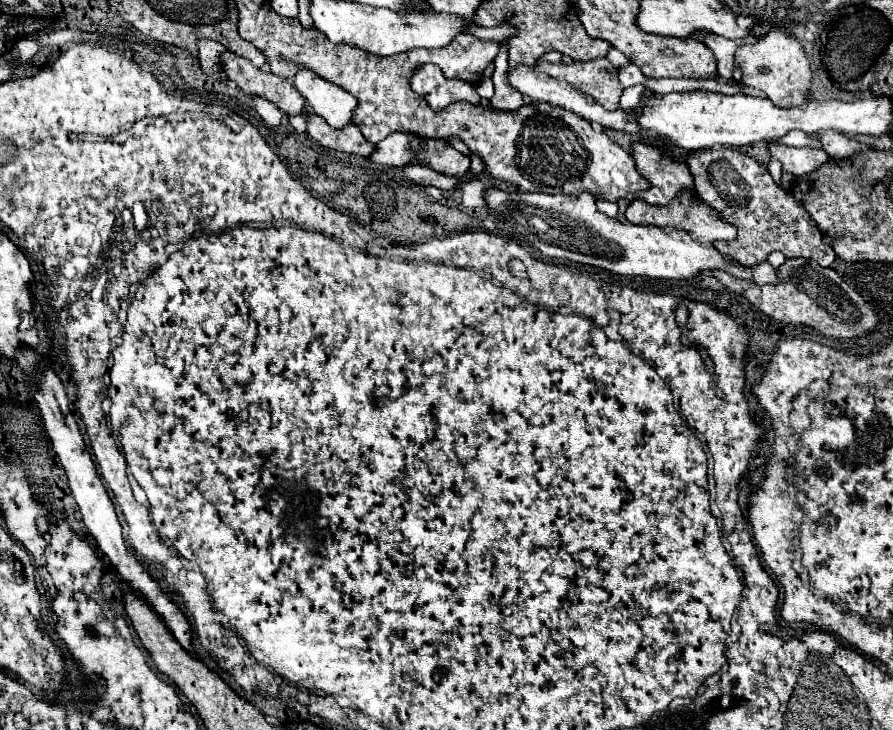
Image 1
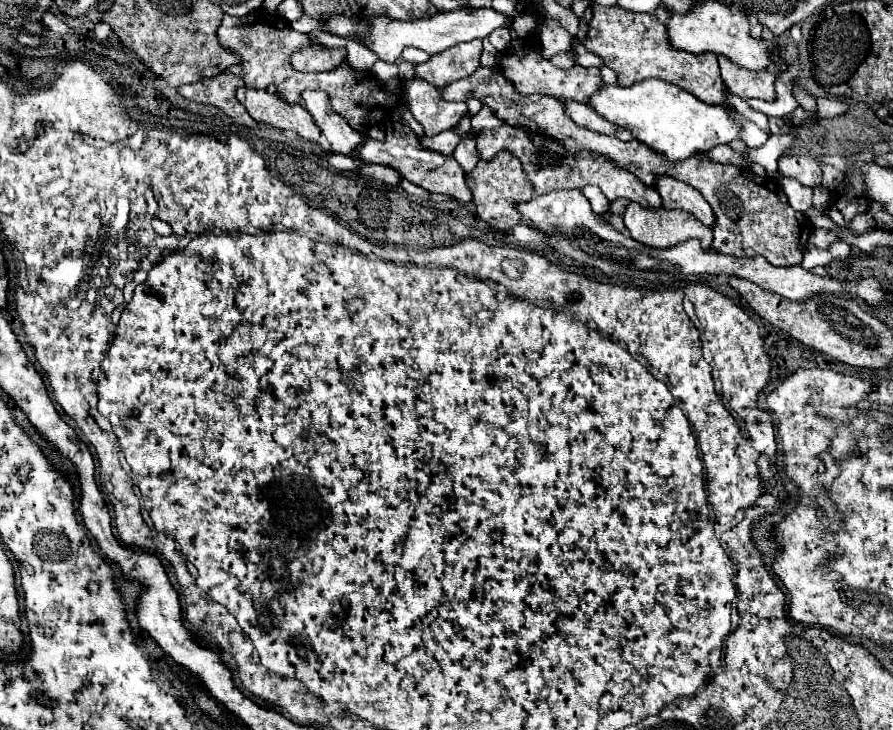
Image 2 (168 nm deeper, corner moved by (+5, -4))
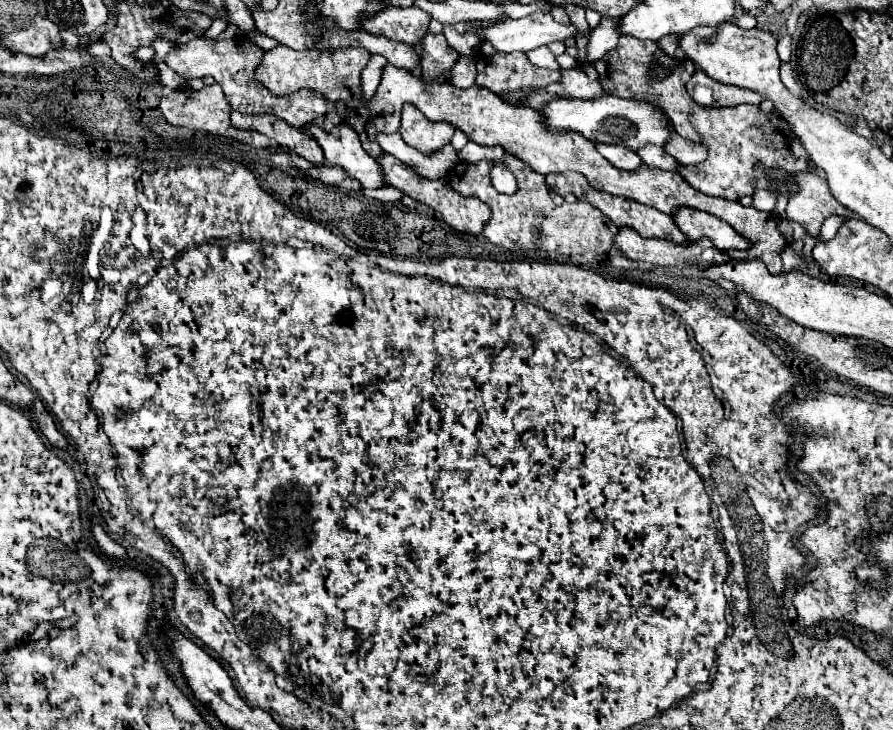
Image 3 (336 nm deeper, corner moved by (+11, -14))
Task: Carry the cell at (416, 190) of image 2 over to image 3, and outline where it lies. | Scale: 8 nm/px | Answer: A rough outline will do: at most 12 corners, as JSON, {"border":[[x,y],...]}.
{"border":[[392,186],[363,188],[365,197],[399,202],[403,192]]}

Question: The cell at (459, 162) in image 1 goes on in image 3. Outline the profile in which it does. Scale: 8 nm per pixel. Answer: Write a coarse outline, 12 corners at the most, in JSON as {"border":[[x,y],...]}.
{"border":[[379,156],[389,186],[433,208],[451,228],[481,234],[491,214],[457,194],[445,178]]}

